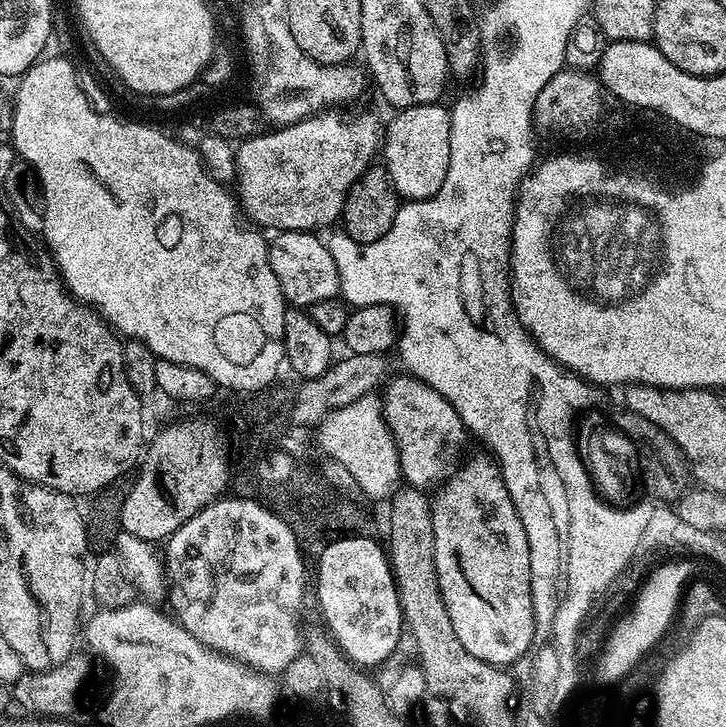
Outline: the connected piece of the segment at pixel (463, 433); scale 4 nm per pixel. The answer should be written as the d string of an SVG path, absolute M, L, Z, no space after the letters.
M403 375L396 381L393 379L387 385L388 393L382 396L384 417L398 450L400 475L407 487L436 490L447 483L465 463L464 451L468 448L470 433L462 418L458 418L458 410L454 410L454 406L450 406L450 402L446 402L438 390L411 375Z

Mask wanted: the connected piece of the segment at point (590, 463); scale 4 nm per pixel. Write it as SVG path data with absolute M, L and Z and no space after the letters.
M592 416L581 424L579 421L578 435L575 437L576 453L588 472L588 479L592 481L597 496L613 508L630 508L635 501L632 499L636 496L636 484L638 488L642 480L642 460L632 439L619 428L608 424L604 424L600 416Z

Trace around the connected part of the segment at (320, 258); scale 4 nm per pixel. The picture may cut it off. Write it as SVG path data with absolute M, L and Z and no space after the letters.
M283 230L271 237L268 246L270 270L274 270L274 278L278 278L278 286L282 286L282 294L289 305L307 308L314 302L335 299L340 293L341 280L338 268L330 254L327 243L312 232L286 232Z

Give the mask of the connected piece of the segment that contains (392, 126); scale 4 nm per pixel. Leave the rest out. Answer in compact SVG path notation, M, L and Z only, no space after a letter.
M443 103L423 104L422 106L410 106L399 109L392 121L387 121L382 132L382 164L388 170L396 188L397 196L405 201L425 200L430 198L442 186L446 178L446 170L450 170L450 118L451 111L443 108Z

